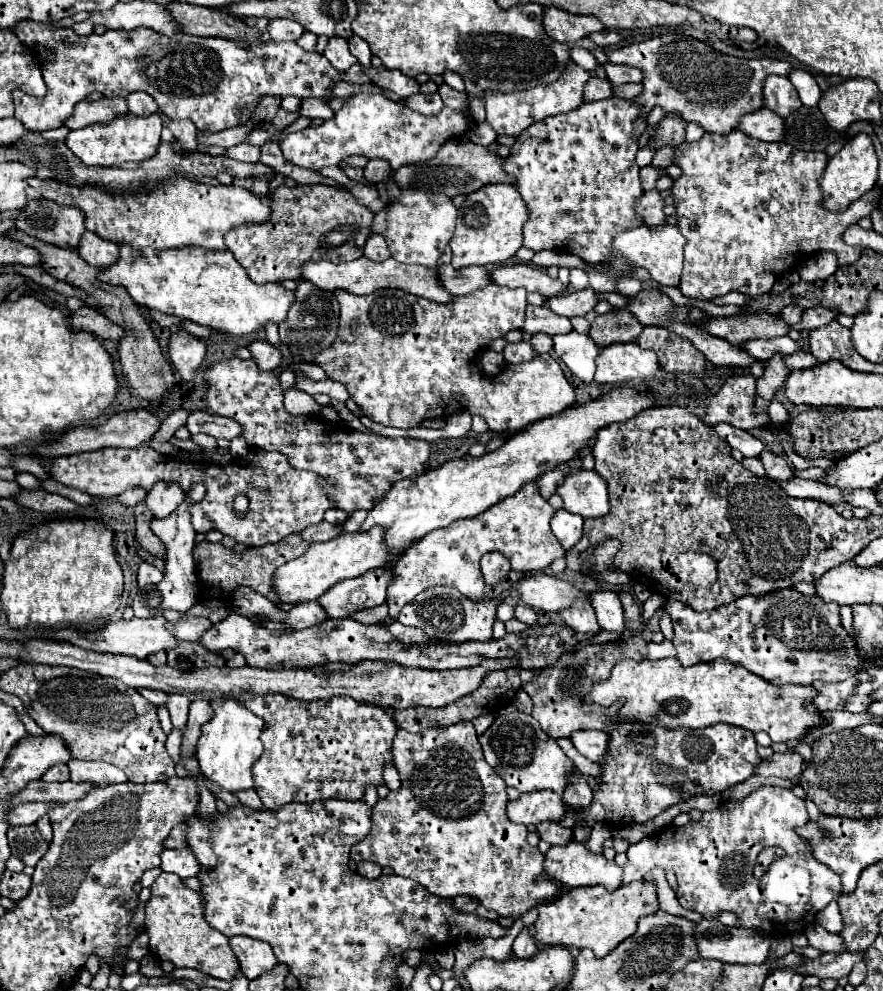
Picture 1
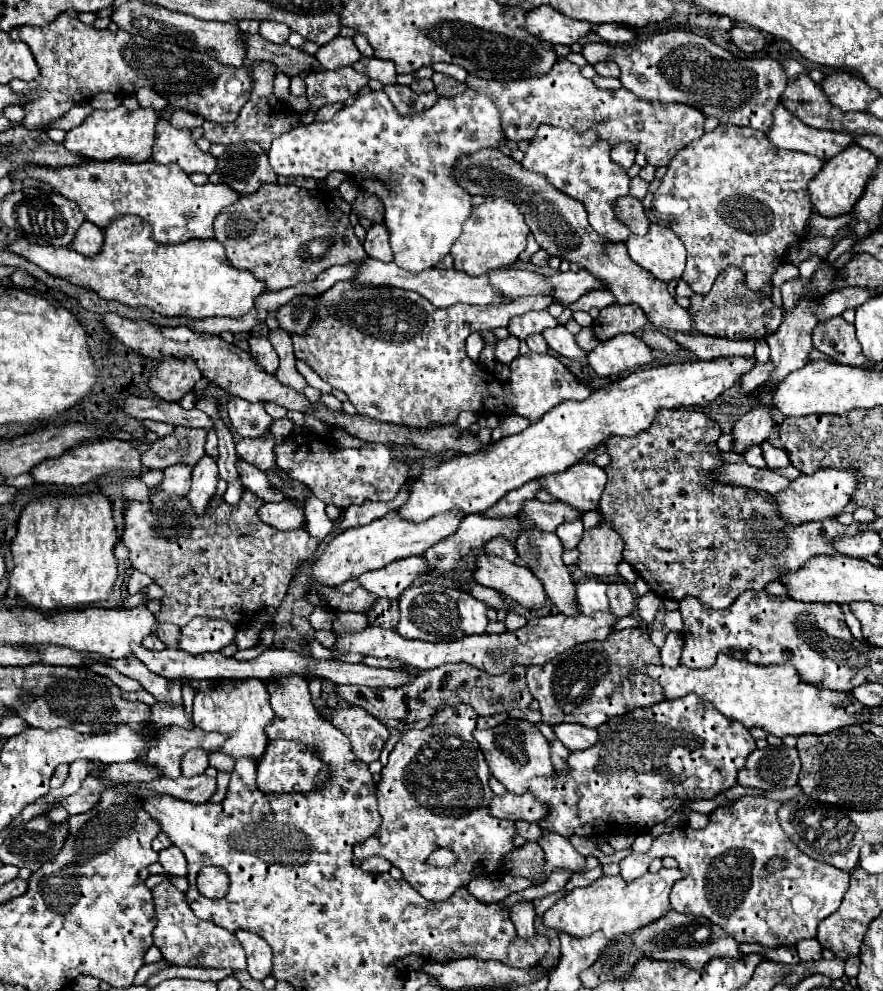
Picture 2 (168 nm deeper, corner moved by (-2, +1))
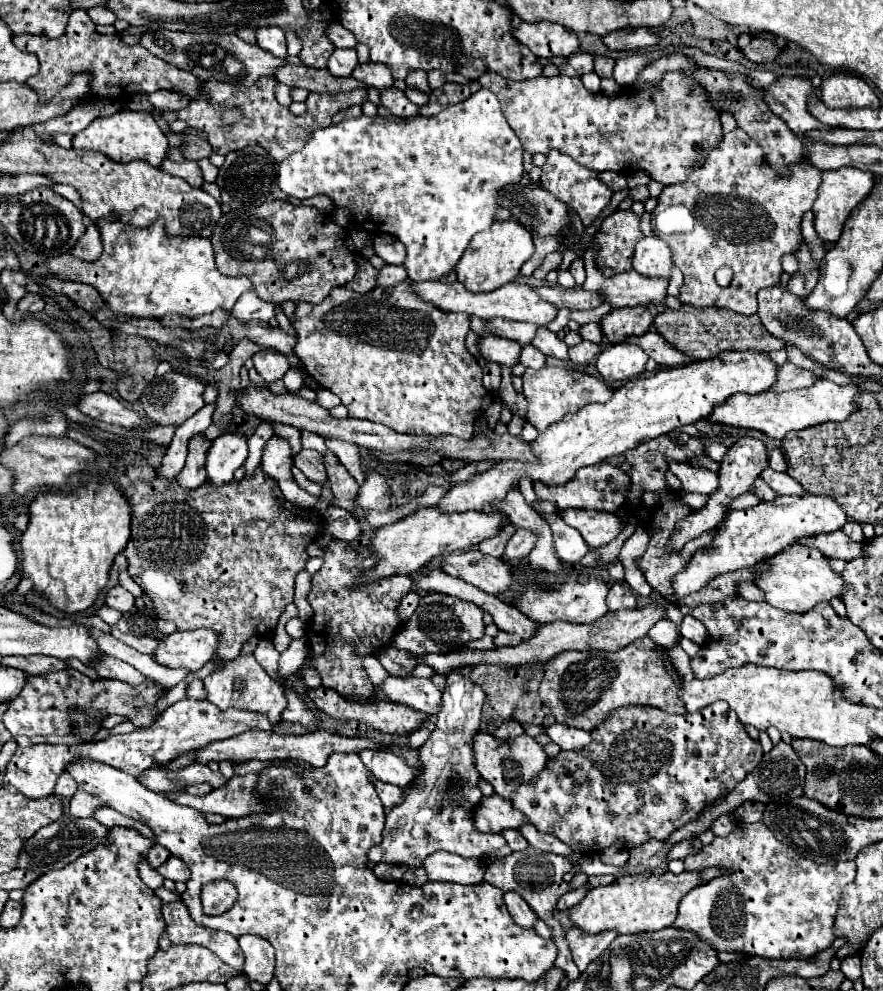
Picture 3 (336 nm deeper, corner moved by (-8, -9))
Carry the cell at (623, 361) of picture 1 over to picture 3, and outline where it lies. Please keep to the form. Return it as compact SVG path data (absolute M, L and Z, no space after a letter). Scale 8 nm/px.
M620 342L600 352L596 360L596 368L606 382L614 382L614 380L624 382L644 374L646 362L648 362L648 354L642 348L638 348L636 344Z

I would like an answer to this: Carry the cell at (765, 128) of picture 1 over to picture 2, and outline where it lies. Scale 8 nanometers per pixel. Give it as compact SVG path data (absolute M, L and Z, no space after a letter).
M778 104L778 108L774 110L774 124L766 136L776 148L804 152L810 156L818 156L820 160L828 160L854 144L852 134L816 130L802 124L782 104Z

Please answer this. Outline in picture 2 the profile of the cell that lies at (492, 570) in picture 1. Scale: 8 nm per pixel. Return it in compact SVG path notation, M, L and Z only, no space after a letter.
M504 536L492 538L492 540L486 544L486 550L488 550L490 554L500 556L500 558L506 558L506 560L510 560L510 562L514 562L514 558L516 558L516 548L512 546L510 540L504 540Z

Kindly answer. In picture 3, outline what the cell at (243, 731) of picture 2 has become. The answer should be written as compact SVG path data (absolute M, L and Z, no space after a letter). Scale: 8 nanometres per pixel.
M238 656L234 662L226 662L220 670L212 672L204 678L204 688L208 692L208 700L218 708L240 708L256 714L264 714L272 724L280 722L282 710L286 708L286 698L282 694L282 686L274 682L252 656Z

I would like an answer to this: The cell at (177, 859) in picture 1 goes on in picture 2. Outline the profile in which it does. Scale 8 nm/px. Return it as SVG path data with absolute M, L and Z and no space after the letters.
M170 846L170 848L164 848L160 852L160 858L158 862L164 866L166 874L170 876L186 876L186 858L184 854L176 848L176 846Z

